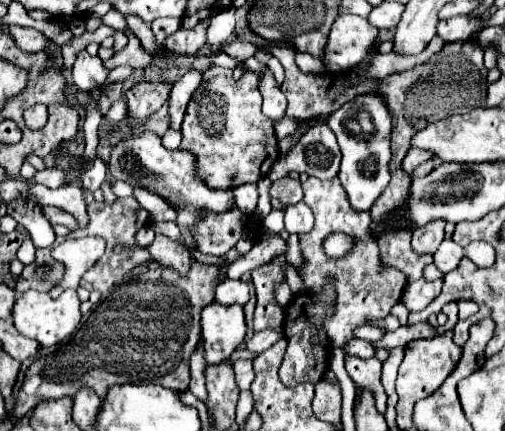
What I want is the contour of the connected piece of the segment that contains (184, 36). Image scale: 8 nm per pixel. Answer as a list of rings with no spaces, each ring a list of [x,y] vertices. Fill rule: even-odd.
[[[200,20],[194,28],[178,28],[174,34],[170,34],[164,40],[164,46],[178,54],[178,56],[196,56],[198,50],[206,44],[206,30],[210,26],[210,20]]]

